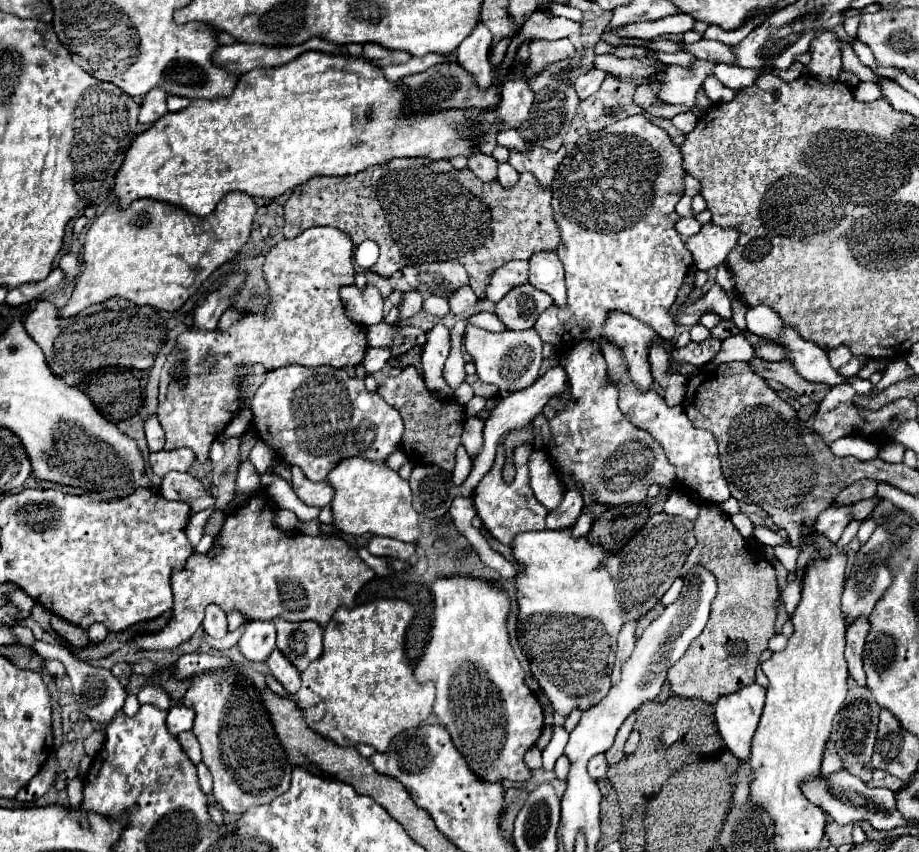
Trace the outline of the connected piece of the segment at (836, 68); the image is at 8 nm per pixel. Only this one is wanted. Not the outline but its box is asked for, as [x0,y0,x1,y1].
[808,32,842,82]

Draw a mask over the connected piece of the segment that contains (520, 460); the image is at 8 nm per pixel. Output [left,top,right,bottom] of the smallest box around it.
[472,444,548,546]

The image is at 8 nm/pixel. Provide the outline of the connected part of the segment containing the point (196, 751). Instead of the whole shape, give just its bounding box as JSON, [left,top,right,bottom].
[178,732,200,764]

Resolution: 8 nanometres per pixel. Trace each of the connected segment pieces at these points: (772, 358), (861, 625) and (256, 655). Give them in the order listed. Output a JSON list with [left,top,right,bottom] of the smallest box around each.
[[756,344,786,362],[846,618,870,686],[240,620,276,662]]

